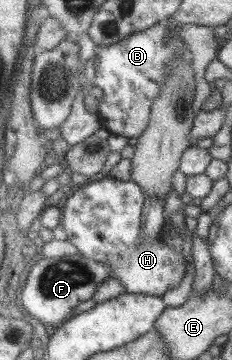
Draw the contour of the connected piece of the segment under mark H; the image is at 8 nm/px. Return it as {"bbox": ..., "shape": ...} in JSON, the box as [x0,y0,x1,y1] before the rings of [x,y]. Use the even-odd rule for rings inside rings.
{"bbox":[59,176,185,297],"shape":[[[98,176],[66,195],[59,226],[66,232],[66,239],[77,247],[79,255],[109,265],[110,276],[117,277],[127,292],[161,297],[165,291],[177,287],[185,272],[185,261],[180,252],[175,252],[160,238],[144,240],[140,236],[140,212],[144,199],[143,191],[135,182]]]}

